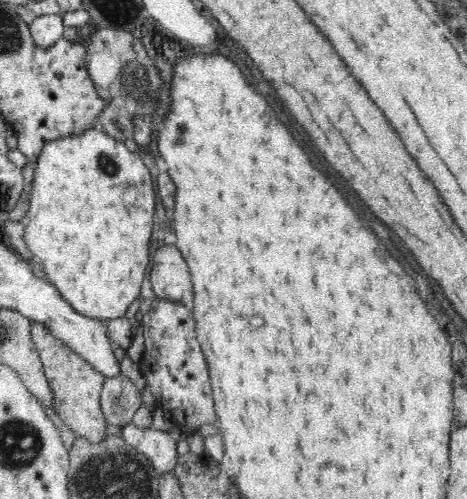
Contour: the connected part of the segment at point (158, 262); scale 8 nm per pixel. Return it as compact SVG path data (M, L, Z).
M174 245L158 248L152 255L150 283L156 298L193 306L193 283L188 263L182 259L180 251Z

